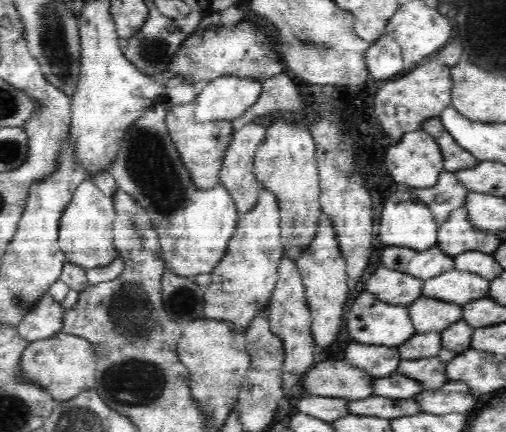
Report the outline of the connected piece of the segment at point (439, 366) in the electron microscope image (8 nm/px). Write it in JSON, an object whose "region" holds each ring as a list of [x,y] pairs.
{"region":[[[438,356],[400,360],[396,371],[408,378],[418,380],[424,389],[438,389],[449,379],[446,378],[446,362],[441,361]]]}

